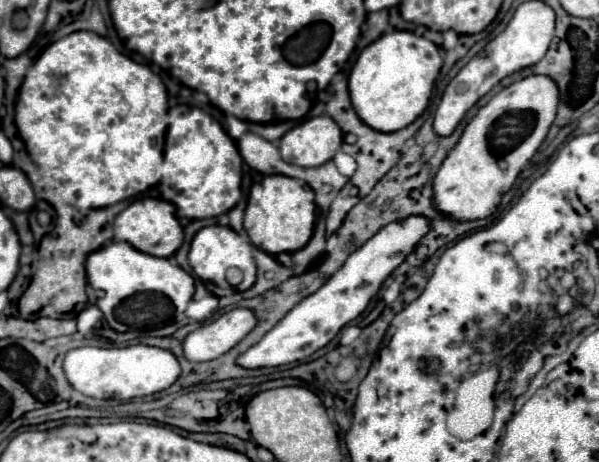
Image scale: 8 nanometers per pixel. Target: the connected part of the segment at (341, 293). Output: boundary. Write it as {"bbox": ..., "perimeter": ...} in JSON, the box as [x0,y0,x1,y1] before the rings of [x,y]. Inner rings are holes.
{"bbox":[237,216,431,368],"perimeter":[[[425,216],[405,218],[405,222],[389,222],[373,238],[369,238],[361,248],[357,248],[345,264],[311,296],[301,300],[275,328],[271,328],[255,346],[239,356],[237,364],[245,368],[265,368],[281,366],[297,360],[309,358],[315,350],[331,342],[337,332],[351,320],[355,320],[377,294],[385,278],[403,264],[403,260],[415,250],[421,238],[429,232],[431,220]]]}

